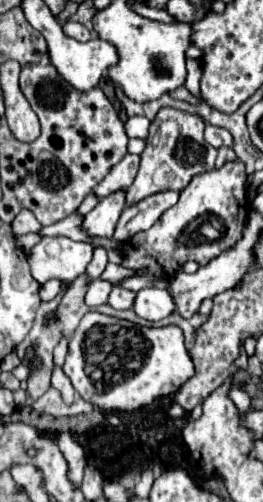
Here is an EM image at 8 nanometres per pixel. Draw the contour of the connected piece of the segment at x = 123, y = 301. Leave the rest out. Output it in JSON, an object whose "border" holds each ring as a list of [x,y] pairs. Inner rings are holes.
{"border":[[[114,286],[112,292],[110,292],[110,298],[108,298],[108,304],[110,304],[112,308],[126,310],[126,308],[132,308],[134,298],[136,298],[136,292],[126,290],[126,288],[122,288],[122,286]]]}

